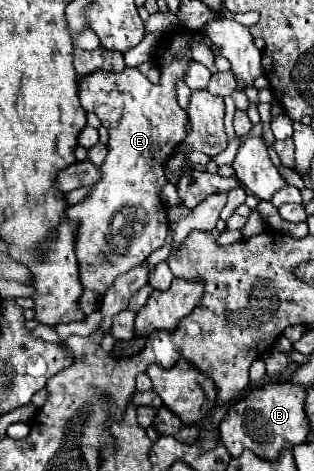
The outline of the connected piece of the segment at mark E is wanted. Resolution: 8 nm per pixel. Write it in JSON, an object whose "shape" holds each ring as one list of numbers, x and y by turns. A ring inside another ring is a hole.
{"shape":[[172,29,168,33,164,33,164,37,158,43,158,51,154,57,158,71,160,71,160,83,152,85,138,69,126,67,122,73,102,73,102,71,94,71,88,73,86,77,80,79,78,85,78,95,80,95,80,103,86,111,96,113,96,117,100,119,102,127,106,127,109,133,108,153,104,165,100,167,102,171,102,179,100,183,96,183,92,187,92,193,82,201,72,205,66,213,70,219,78,219,78,235,76,235,76,255,78,255,78,263,80,263,80,277,82,277,82,285,90,291,98,291,104,293,118,275,130,271,132,267,140,265,152,251,156,251,158,247,164,245,168,227,166,227,166,219,168,215,164,213,166,207,160,199,160,189,168,183,164,177,164,165,166,161,172,157,172,153,176,151,176,145,180,145,186,137,186,111,182,111,182,107,176,101,176,83,184,79,184,75,188,73,192,59,192,41,198,43,206,43,214,55,220,55,216,51,216,47,212,47,212,43,208,43,208,37,204,35,204,31,188,31,188,29]]}

